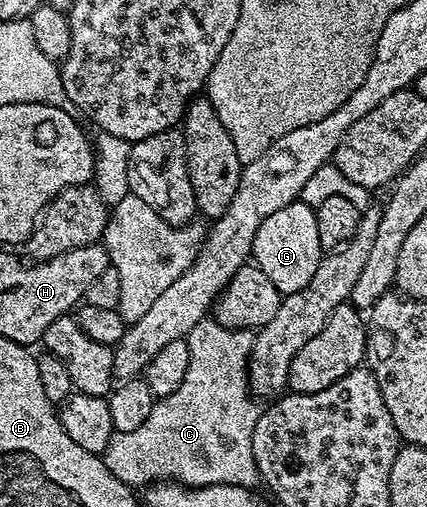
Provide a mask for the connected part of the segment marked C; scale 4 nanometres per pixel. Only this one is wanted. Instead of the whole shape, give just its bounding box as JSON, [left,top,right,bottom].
[104,318,260,489]

